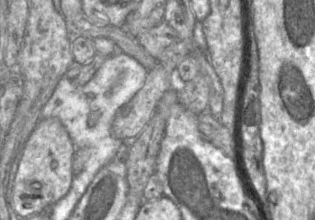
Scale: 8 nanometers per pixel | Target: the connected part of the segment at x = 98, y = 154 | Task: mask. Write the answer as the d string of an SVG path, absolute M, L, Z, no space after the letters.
M117 51L114 55L108 57L99 67L94 76L83 86L76 85L71 79L61 77L56 87L40 111L40 119L57 118L67 130L73 144L76 148L83 148L87 151L87 161L85 164L90 165L93 173L89 176L92 181L96 173L107 163L117 156L124 156L126 147L124 142L116 138L111 132L111 125L117 110L130 101L135 94L144 85L147 70L135 58L128 54Z

